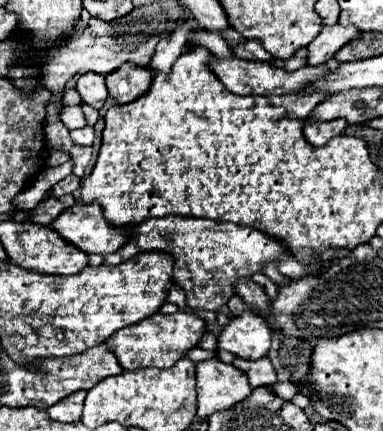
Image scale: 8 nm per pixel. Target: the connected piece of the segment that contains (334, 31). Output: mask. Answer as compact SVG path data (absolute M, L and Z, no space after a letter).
M324 26L320 30L320 34L312 40L312 44L308 44L308 64L310 66L318 66L324 64L326 60L330 60L348 40L352 40L352 36L358 36L360 32L356 32L356 28L352 26Z

